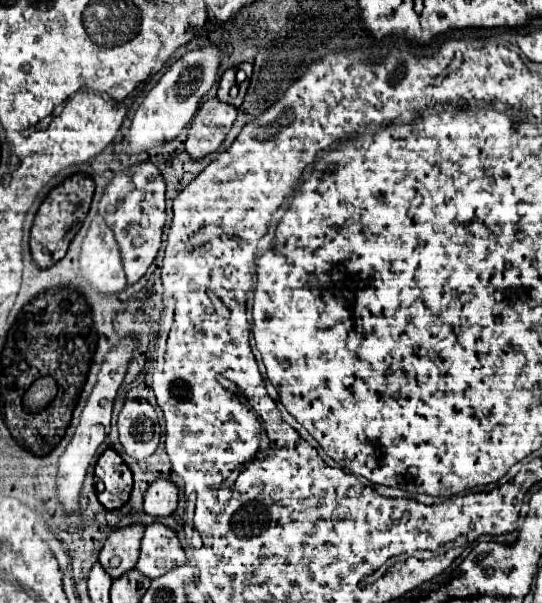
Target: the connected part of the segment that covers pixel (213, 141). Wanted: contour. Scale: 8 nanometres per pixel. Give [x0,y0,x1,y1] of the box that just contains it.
[186,84,240,160]

